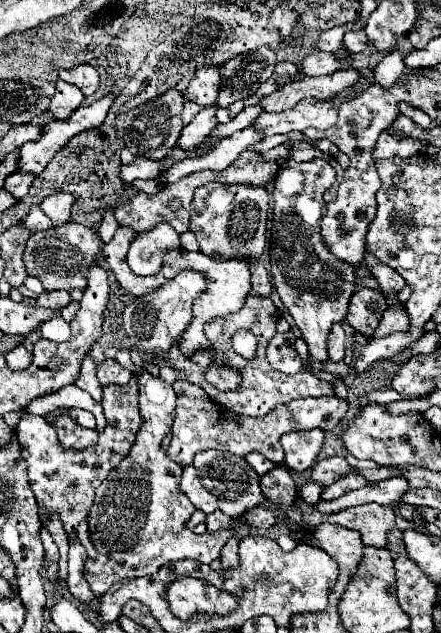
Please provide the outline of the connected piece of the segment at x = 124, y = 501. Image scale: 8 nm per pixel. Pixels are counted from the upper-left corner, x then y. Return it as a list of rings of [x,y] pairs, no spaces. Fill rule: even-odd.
[[[147,369],[137,371],[135,379],[139,383],[139,409],[143,417],[137,443],[97,487],[95,503],[87,517],[97,559],[87,561],[85,579],[95,595],[103,595],[117,581],[153,575],[161,565],[171,561],[195,559],[199,563],[211,563],[213,559],[219,559],[223,545],[231,537],[231,529],[217,531],[215,535],[195,535],[185,529],[185,521],[195,507],[179,491],[183,469],[161,451],[161,439],[171,431],[175,417],[175,391]]]

